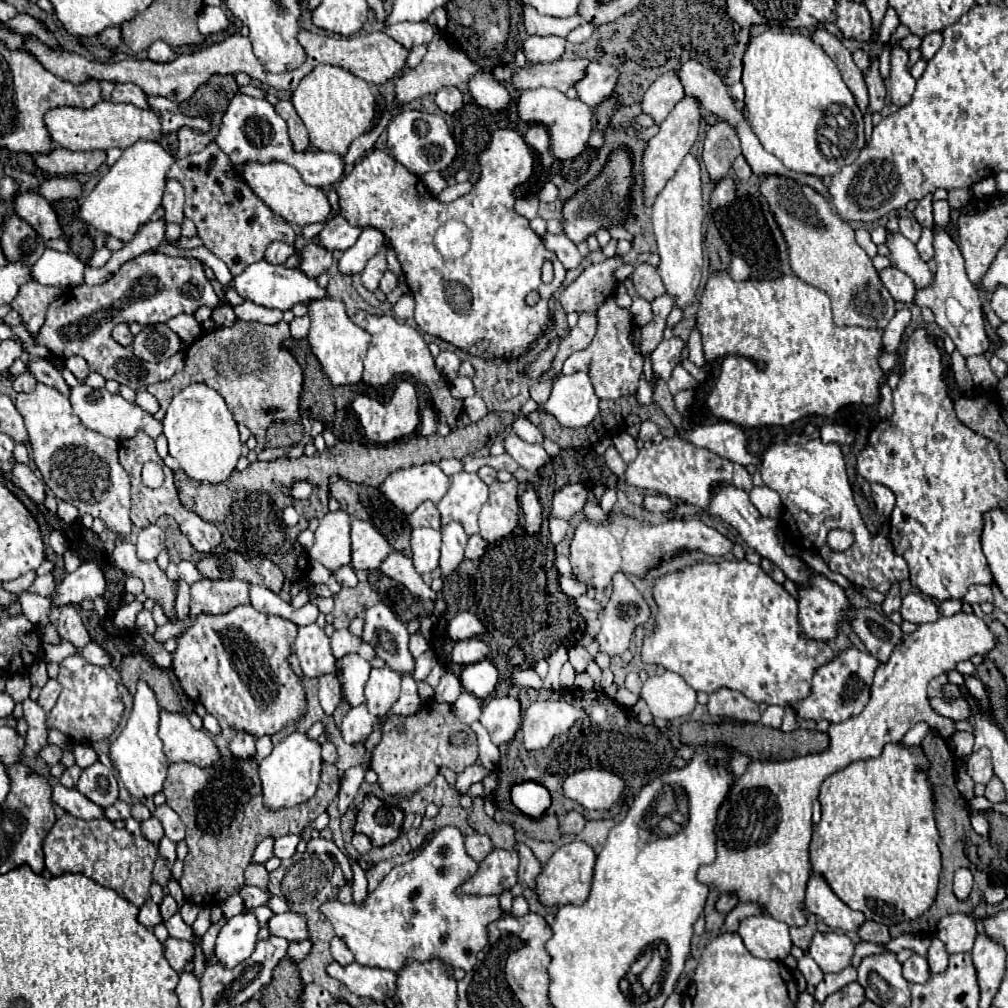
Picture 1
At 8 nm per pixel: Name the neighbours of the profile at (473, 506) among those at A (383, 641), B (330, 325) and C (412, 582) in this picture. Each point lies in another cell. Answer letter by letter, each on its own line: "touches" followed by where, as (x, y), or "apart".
A: apart
B: apart
C: apart

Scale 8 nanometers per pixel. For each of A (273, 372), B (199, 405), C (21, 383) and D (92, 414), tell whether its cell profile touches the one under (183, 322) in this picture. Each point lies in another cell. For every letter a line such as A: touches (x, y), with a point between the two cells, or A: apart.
A: touches (196, 338)
B: apart
C: apart
D: apart

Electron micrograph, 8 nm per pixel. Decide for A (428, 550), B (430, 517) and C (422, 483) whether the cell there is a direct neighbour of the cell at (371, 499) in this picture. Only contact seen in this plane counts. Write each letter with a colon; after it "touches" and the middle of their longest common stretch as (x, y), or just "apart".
A: touches (409, 543)
B: touches (408, 522)
C: touches (392, 502)

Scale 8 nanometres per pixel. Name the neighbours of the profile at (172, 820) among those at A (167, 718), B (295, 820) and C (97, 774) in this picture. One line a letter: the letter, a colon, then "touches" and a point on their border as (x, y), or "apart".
A: apart
B: touches (180, 818)
C: apart

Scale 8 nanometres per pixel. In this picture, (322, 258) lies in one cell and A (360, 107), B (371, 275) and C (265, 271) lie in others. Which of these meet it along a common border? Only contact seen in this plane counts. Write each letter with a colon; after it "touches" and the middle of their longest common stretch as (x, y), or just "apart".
A: apart
B: apart
C: touches (304, 274)

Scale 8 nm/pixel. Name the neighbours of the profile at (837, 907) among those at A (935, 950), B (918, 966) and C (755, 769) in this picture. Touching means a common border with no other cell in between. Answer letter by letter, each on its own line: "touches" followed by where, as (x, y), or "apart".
A: apart
B: apart
C: touches (803, 894)

